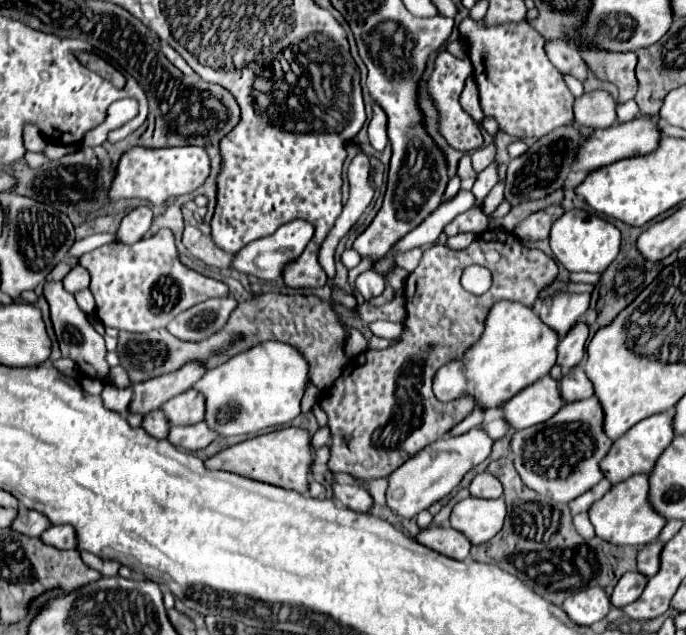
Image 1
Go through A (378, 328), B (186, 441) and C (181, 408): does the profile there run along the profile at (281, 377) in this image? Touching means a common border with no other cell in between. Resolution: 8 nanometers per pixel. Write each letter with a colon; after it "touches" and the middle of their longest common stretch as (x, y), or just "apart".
A: apart
B: touches (210, 427)
C: touches (204, 401)

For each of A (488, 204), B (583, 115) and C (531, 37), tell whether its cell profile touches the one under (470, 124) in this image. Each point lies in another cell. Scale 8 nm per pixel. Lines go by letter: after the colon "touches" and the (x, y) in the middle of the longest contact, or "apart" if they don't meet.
A: apart
B: apart
C: touches (472, 65)

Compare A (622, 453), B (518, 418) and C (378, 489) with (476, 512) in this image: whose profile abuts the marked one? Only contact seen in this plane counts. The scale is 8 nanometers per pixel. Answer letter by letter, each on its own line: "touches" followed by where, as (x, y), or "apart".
A: apart
B: apart
C: apart

